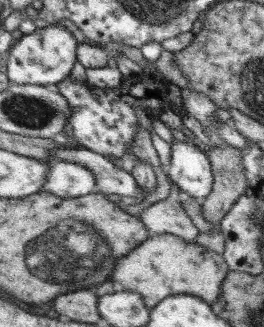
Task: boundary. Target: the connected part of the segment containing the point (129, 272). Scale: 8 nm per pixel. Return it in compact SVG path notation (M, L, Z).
M172 234L152 235L134 253L117 261L114 279L126 287L124 290L142 294L150 309L178 293L201 297L213 306L221 300L222 285L231 272L223 254Z

